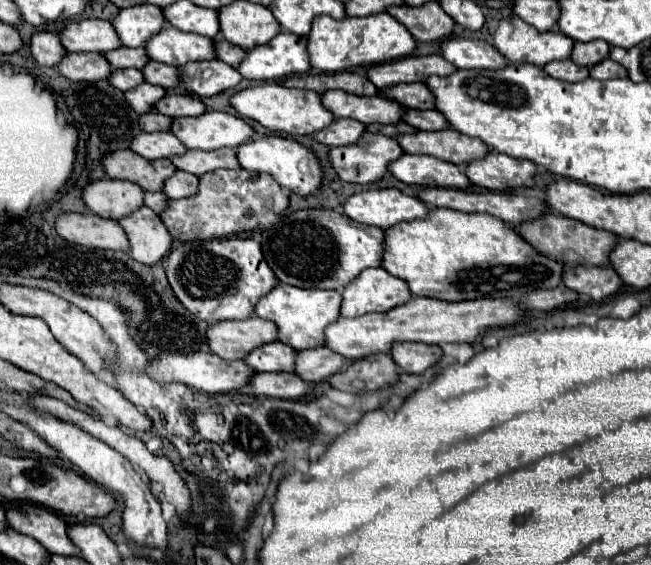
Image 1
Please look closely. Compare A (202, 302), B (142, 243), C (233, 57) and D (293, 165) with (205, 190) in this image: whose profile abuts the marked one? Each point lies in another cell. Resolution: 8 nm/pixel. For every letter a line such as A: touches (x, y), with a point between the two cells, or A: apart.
A: touches (208, 239)
B: touches (165, 227)
C: apart
D: touches (269, 175)

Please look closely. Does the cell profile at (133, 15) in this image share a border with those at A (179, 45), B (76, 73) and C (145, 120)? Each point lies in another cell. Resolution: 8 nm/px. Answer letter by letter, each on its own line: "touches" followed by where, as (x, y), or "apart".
A: touches (154, 35)
B: apart
C: apart

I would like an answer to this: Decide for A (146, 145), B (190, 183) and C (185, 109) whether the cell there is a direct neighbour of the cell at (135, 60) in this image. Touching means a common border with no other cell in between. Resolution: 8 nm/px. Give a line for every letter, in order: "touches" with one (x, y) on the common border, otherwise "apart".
A: apart
B: apart
C: apart

